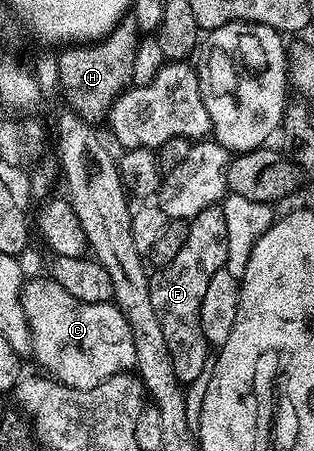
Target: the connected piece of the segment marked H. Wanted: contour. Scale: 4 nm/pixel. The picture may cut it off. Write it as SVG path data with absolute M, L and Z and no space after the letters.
M132 17L121 19L108 35L93 43L83 43L81 45L70 45L65 48L63 55L57 56L58 60L58 80L61 90L66 90L66 95L70 98L69 106L77 111L83 119L87 121L105 120L110 113L111 105L122 96L123 91L133 84L132 65L136 62L136 49L140 42L140 32L136 21Z

